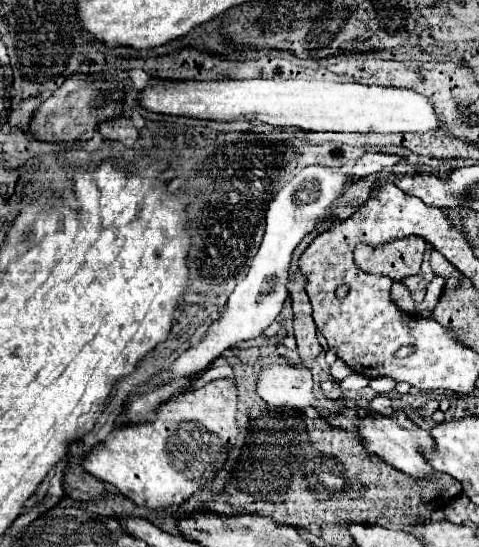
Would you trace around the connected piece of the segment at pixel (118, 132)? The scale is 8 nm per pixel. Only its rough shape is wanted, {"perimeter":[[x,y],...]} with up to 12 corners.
{"perimeter":[[130,117],[100,121],[98,129],[104,139],[128,141],[138,139]]}

